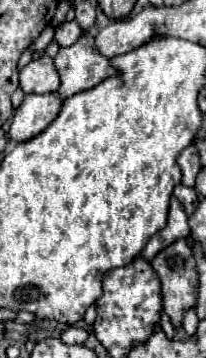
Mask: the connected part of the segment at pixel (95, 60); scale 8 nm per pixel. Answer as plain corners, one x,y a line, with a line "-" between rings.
85,35
75,45
59,49
53,61
61,79
61,85
57,89
57,95
61,99
93,89
105,77
115,73
113,67
109,65
109,59
95,51
93,37

